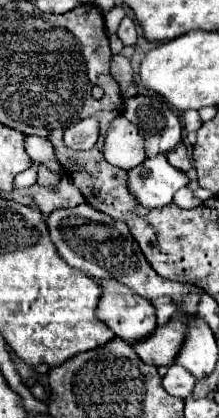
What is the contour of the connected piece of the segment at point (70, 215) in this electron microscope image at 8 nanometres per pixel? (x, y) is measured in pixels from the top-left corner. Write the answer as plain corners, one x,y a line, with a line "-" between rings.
91,205
55,209
47,217
47,227
49,227
53,243
57,245
59,255
71,267
81,269
83,273
87,273
93,279
115,279
149,301
159,299
159,297
169,297
179,303
193,291
193,285
189,285
189,283
177,283
177,281
157,275
153,271
153,267
147,263
145,255
141,253
137,241
131,237
127,225
113,223
113,219
109,215
93,209

